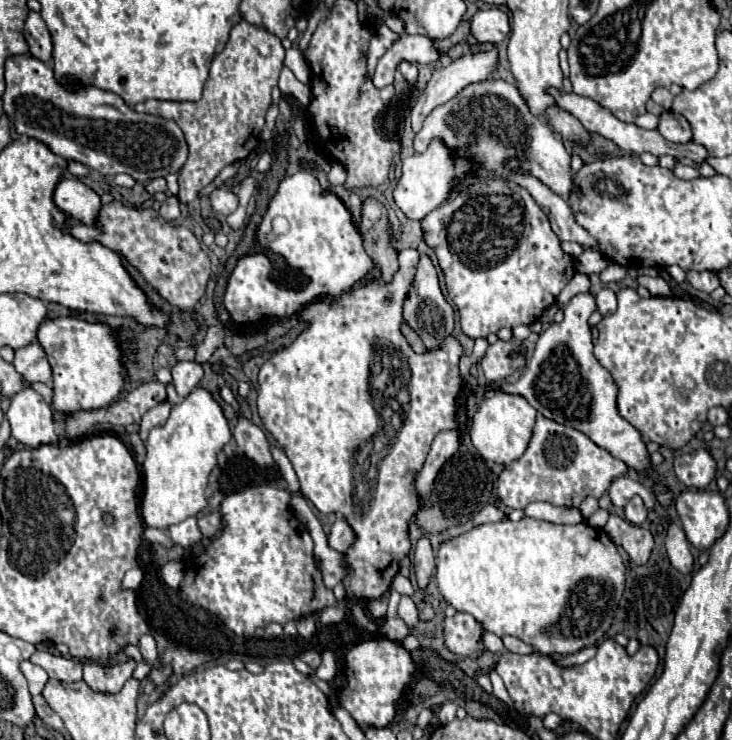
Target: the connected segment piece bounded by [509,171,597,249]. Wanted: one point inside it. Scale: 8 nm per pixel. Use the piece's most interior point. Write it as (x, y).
(557, 211)

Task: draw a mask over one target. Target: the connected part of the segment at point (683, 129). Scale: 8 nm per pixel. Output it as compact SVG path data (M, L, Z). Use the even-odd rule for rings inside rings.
M673 111L661 113L657 131L671 143L689 143L693 139L693 131L691 131L689 121Z

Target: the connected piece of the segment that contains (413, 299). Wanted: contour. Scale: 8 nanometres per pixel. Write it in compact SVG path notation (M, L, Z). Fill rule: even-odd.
M425 253L419 255L417 273L413 277L413 283L409 287L409 293L407 293L407 299L403 305L403 319L421 337L421 341L425 343L427 349L439 349L443 339L447 339L455 329L455 309L445 301L433 261Z

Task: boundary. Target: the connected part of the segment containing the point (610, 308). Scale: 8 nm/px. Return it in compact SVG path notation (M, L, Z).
M609 288L602 289L595 297L597 311L601 315L609 315L617 311L616 293Z

